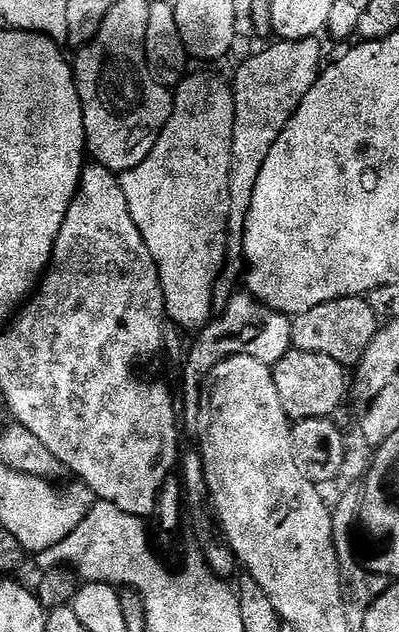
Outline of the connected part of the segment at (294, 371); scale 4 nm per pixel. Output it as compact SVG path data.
M295 348L281 362L273 365L277 395L281 397L281 406L293 422L309 418L331 418L349 396L349 372L341 362L329 358L329 354L317 354Z

